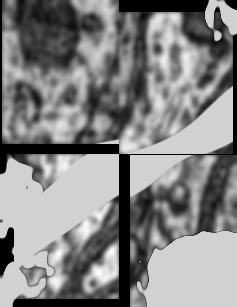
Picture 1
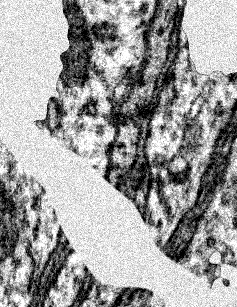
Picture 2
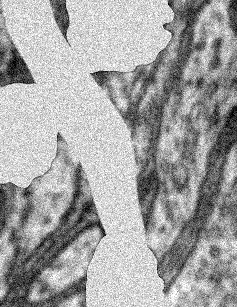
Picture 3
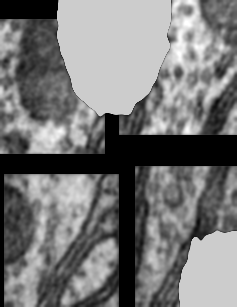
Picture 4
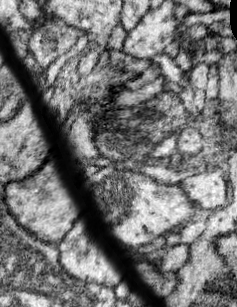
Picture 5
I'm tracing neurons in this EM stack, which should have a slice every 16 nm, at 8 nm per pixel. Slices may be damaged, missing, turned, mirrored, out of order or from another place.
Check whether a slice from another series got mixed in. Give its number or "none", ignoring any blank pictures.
5

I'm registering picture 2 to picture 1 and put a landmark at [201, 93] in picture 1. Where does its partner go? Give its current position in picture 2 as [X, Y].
[234, 87]

